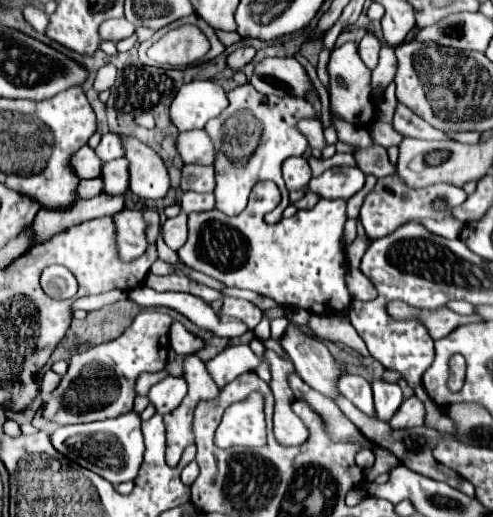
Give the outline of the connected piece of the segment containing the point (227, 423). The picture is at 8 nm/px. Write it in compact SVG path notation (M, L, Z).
M250 394L246 400L226 408L222 422L216 430L218 448L248 446L258 448L266 442L264 402L258 394Z

